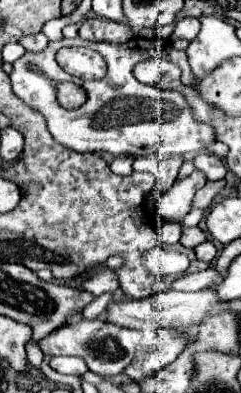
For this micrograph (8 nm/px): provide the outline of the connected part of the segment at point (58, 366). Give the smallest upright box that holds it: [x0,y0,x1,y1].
[50,356,88,376]

